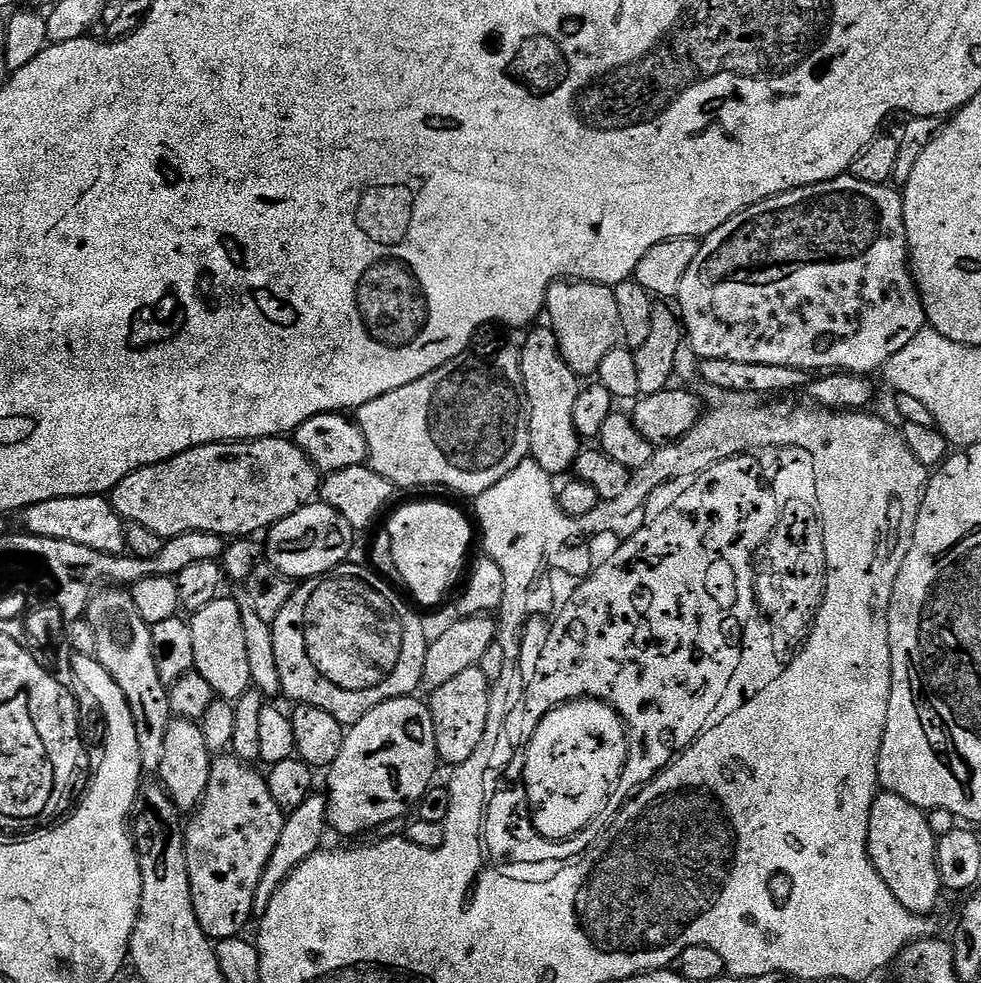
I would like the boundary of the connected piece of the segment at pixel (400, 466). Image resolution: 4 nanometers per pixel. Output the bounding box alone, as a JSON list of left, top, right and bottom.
[358,346,530,498]

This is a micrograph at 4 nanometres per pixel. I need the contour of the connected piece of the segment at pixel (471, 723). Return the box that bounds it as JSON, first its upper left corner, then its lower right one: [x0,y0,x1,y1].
[430,666,490,766]

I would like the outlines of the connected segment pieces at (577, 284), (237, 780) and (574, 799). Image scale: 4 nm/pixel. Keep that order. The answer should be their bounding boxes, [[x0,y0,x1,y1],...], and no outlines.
[[546,280,621,378],[186,754,286,942],[522,698,628,840]]

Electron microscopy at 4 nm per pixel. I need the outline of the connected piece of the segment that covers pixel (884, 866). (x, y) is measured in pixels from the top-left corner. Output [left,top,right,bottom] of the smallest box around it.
[868,791,942,914]

